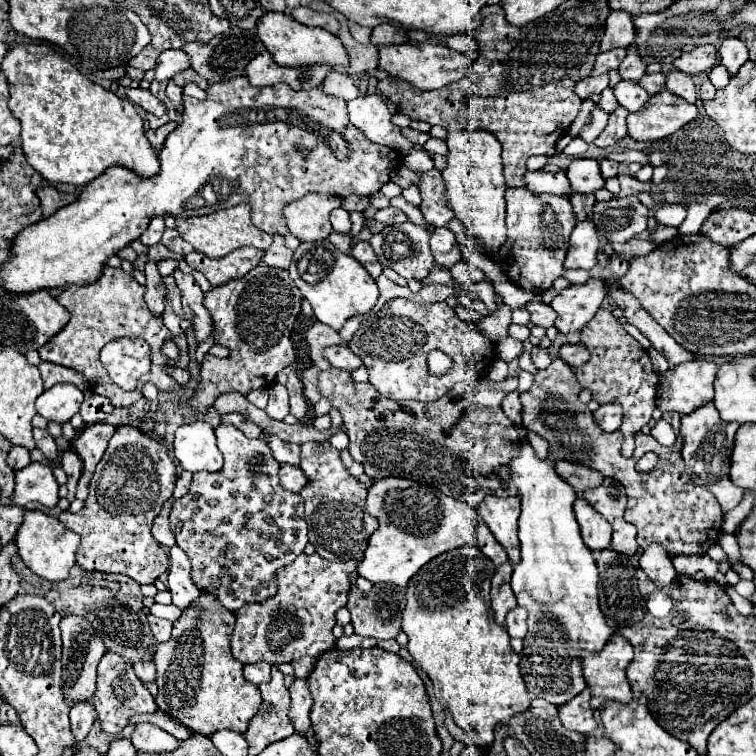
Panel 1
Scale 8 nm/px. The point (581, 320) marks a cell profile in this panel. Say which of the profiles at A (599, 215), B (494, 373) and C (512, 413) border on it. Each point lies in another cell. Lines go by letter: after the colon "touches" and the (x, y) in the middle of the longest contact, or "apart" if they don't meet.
A: apart
B: apart
C: apart

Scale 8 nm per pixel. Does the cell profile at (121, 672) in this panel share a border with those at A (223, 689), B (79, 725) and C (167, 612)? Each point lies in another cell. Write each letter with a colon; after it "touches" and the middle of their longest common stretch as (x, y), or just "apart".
A: touches (155, 704)
B: touches (94, 709)
C: apart

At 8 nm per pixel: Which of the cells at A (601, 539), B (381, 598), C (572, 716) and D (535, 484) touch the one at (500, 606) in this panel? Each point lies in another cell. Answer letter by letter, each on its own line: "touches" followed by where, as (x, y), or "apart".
A: apart
B: apart
C: apart
D: touches (512, 587)

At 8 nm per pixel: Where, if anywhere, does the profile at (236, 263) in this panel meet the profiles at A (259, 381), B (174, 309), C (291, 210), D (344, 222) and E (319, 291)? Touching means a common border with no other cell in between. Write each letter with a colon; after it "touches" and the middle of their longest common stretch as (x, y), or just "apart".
A: touches (239, 278)
B: apart
C: apart
D: apart
E: apart

